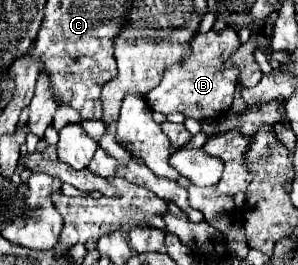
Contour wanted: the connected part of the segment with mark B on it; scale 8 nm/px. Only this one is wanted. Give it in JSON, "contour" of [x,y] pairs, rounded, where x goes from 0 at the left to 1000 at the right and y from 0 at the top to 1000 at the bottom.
{"contour":[[[758,102],[745,125],[698,117],[685,132],[658,132],[651,155],[638,162],[638,192],[584,245],[570,245],[537,306],[530,328],[517,328],[497,358],[490,381],[497,396],[530,419],[530,426],[611,426],[624,442],[651,449],[745,449],[785,374],[792,343],[792,298],[799,298],[799,260],[745,260],[752,230],[772,223],[772,208],[805,177],[799,125],[779,102]]]}

